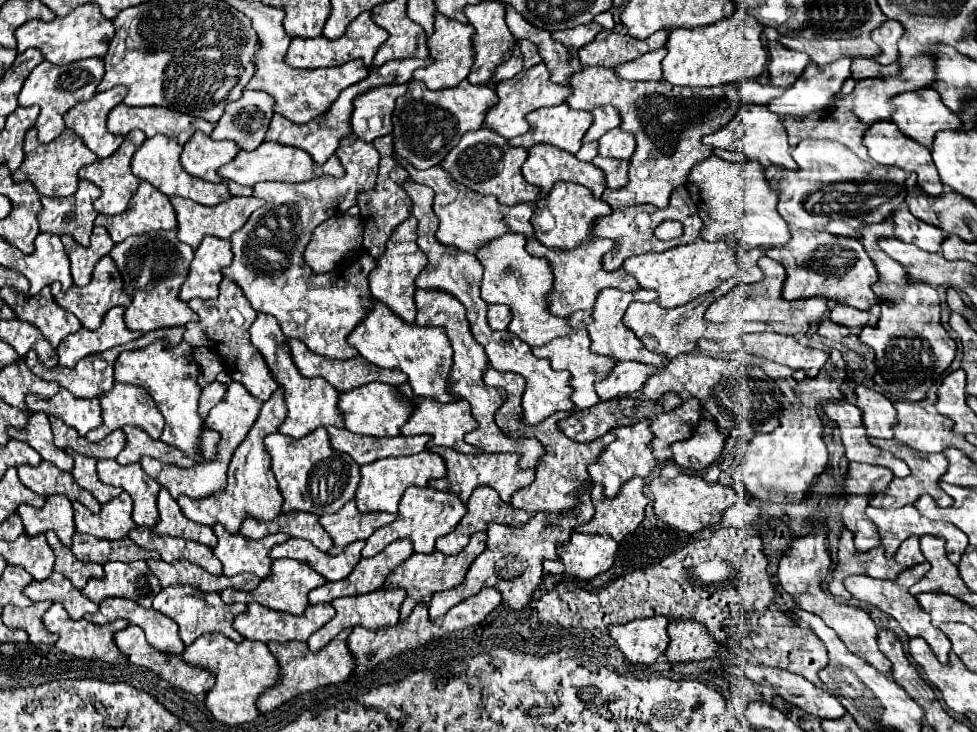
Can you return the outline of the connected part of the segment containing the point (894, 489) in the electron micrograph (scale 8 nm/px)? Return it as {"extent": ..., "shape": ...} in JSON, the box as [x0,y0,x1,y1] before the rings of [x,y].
{"extent":[871,453,951,509],"shape":[[[901,453],[903,461],[909,465],[911,475],[905,479],[893,479],[889,489],[883,495],[875,495],[871,499],[873,507],[881,509],[899,509],[903,505],[915,503],[921,495],[931,495],[939,507],[951,507],[951,497],[943,493],[939,487],[939,479],[947,471],[945,453]]]}

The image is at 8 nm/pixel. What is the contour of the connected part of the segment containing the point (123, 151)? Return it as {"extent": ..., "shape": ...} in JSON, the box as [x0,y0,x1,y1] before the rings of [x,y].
{"extent":[79,129,147,215],"shape":[[[135,129],[135,131],[131,131],[129,135],[125,135],[123,145],[121,145],[111,157],[107,157],[107,159],[97,159],[95,163],[91,163],[91,165],[87,165],[87,167],[83,167],[83,169],[79,171],[79,179],[87,179],[87,181],[95,183],[95,185],[101,189],[101,197],[93,203],[99,213],[117,215],[117,213],[123,213],[123,209],[127,209],[127,205],[129,205],[131,197],[135,195],[135,189],[139,187],[139,181],[141,181],[141,179],[135,177],[133,171],[131,171],[131,159],[133,159],[133,155],[135,155],[135,151],[145,143],[145,139],[147,139],[147,137],[145,137],[139,129]]]}

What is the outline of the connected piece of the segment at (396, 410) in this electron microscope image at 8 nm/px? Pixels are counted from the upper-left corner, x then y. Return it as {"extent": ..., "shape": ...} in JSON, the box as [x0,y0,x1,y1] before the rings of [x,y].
{"extent":[339,383,413,437],"shape":[[[367,383],[353,391],[339,395],[339,409],[345,415],[345,427],[357,435],[371,437],[395,437],[401,433],[401,427],[413,415],[413,401],[399,393],[397,387],[387,383]]]}

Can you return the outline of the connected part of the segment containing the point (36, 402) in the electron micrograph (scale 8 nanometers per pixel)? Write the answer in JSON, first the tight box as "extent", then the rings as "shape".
{"extent":[27,389,103,435],"shape":[[[59,389],[59,393],[51,399],[39,399],[35,395],[27,395],[27,409],[31,413],[45,413],[67,421],[69,427],[75,427],[79,435],[87,435],[91,429],[97,429],[103,423],[99,399],[77,399],[71,397],[67,389]]]}

